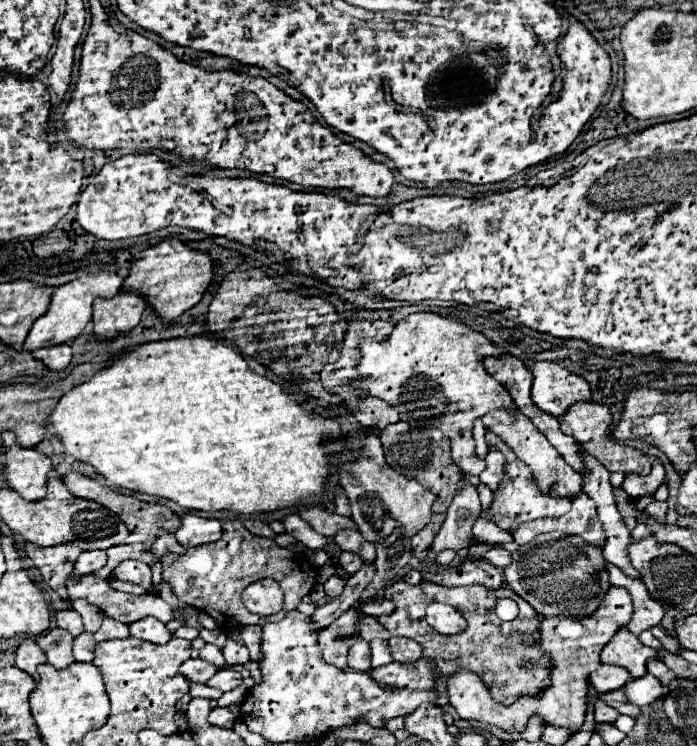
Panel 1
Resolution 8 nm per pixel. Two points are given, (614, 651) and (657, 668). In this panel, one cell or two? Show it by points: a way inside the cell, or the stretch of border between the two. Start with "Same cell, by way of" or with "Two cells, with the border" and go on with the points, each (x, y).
Two cells, with the border (647, 674), (647, 662), (650, 659), (657, 657)

